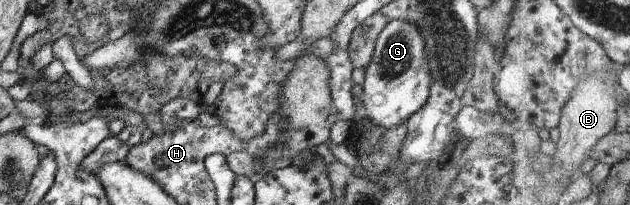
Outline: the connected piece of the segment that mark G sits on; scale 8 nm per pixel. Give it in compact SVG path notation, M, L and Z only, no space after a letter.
M388 20L376 38L371 60L365 66L360 96L365 116L383 129L405 123L410 114L425 104L431 79L419 29L404 20Z

